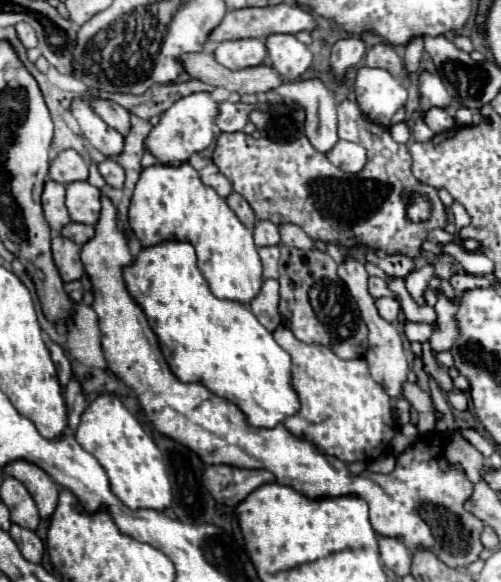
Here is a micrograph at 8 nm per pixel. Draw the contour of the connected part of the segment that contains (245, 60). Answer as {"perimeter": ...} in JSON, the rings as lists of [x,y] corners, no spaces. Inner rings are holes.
{"perimeter":[[[260,39],[224,41],[214,49],[214,59],[218,59],[226,69],[232,71],[260,65],[264,55],[266,55],[266,45]]]}

